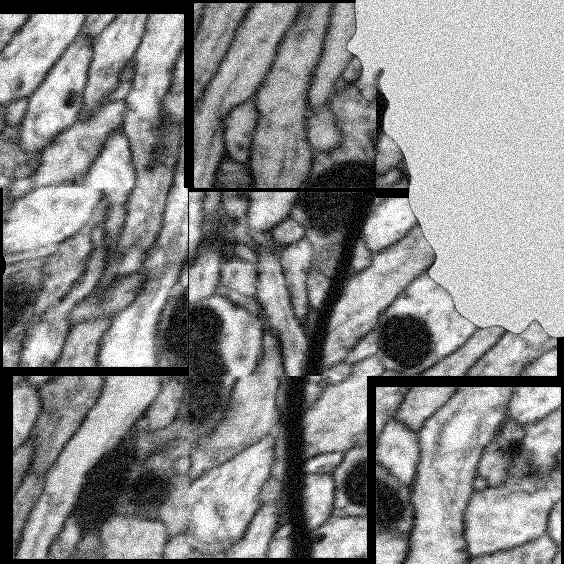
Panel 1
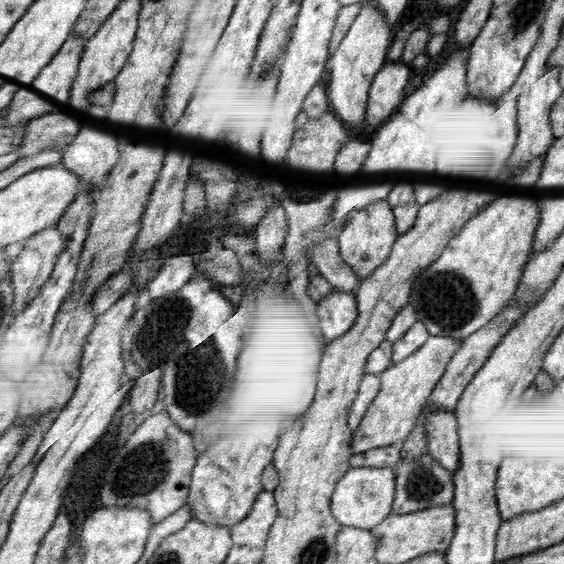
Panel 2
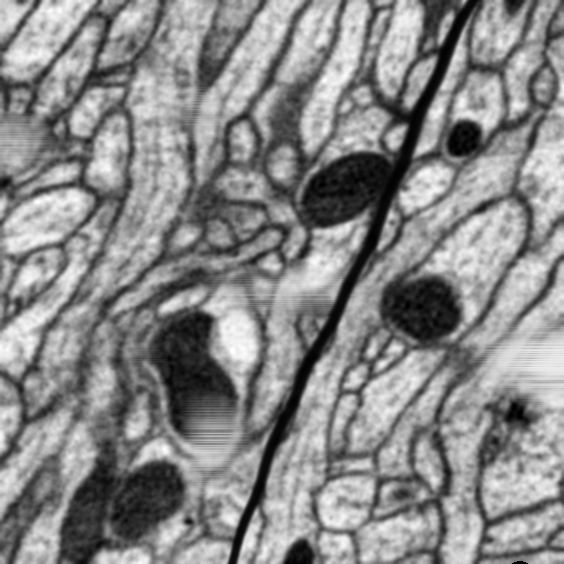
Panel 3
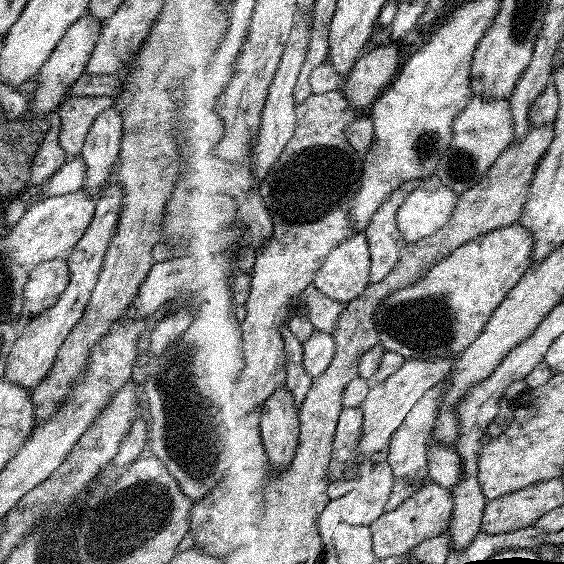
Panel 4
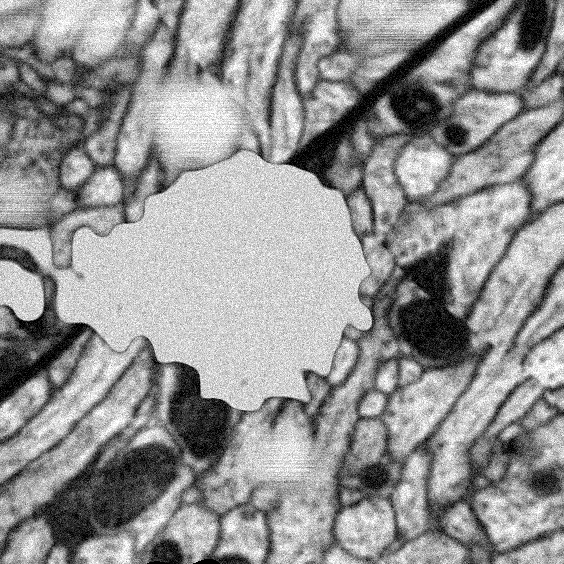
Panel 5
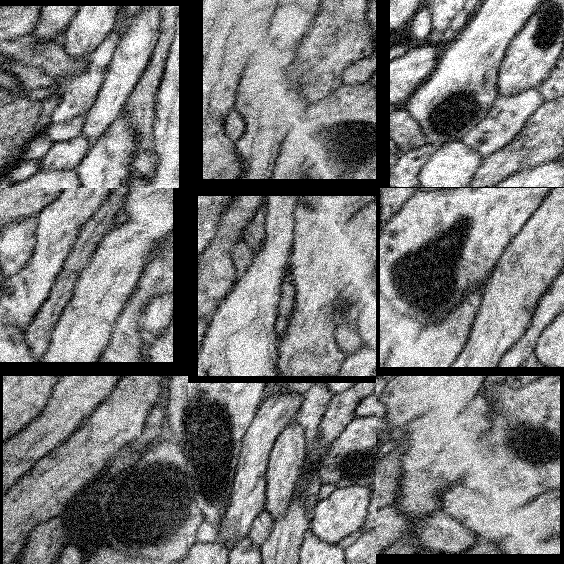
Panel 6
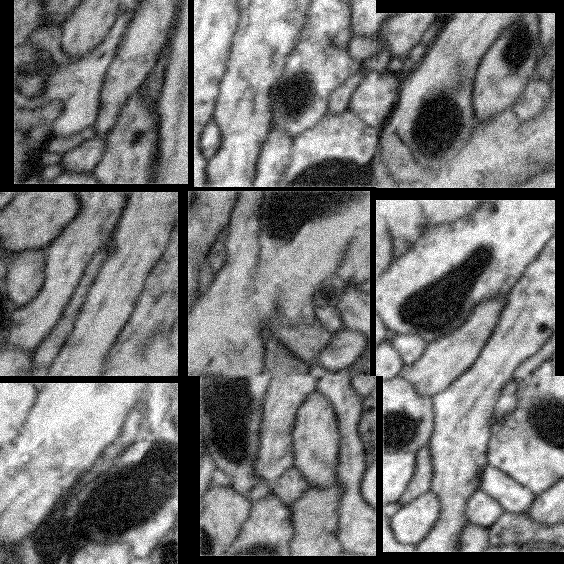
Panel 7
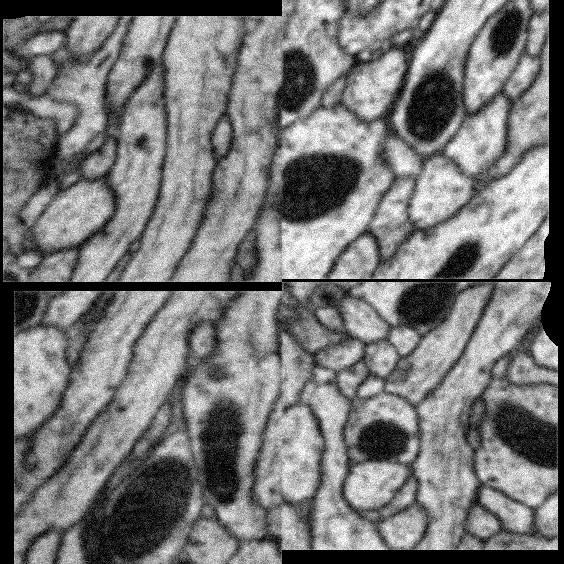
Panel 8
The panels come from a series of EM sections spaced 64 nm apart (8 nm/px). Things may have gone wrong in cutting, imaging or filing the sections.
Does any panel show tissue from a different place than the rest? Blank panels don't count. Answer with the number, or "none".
none

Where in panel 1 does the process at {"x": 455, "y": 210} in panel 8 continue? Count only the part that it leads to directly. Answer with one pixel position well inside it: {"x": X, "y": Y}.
{"x": 398, "y": 216}

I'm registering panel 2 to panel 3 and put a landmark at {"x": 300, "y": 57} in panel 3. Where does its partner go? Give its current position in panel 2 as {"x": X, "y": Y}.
{"x": 262, "y": 67}

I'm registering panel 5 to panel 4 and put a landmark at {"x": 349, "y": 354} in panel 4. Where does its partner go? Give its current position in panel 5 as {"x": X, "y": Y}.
{"x": 368, "y": 360}

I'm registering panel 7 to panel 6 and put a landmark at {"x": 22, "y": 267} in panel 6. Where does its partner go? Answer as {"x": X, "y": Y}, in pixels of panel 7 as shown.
{"x": 29, "y": 302}

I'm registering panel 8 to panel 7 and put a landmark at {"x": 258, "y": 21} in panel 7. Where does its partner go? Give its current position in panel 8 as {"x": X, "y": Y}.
{"x": 269, "y": 22}

